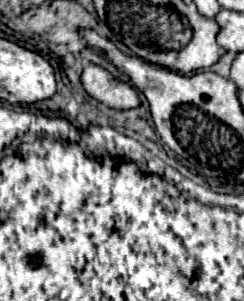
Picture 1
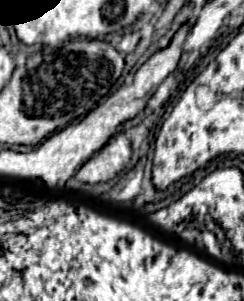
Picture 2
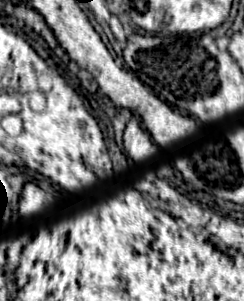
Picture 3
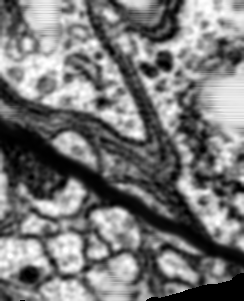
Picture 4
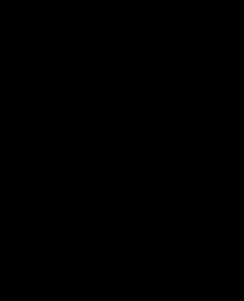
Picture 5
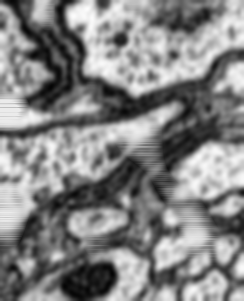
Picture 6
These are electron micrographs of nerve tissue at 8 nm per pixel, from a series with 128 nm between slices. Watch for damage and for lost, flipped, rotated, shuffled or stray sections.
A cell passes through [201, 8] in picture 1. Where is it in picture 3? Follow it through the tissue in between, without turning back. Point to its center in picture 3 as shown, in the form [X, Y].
[238, 50]

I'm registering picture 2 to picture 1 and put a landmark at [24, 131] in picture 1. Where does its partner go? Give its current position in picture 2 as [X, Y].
[193, 198]

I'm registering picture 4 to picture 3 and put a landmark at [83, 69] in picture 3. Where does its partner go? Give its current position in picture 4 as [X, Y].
[0, 110]

